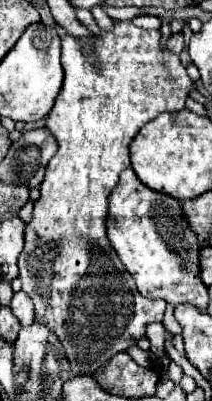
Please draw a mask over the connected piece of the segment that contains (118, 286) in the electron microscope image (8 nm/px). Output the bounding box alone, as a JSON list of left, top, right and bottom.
[18,19,194,375]

